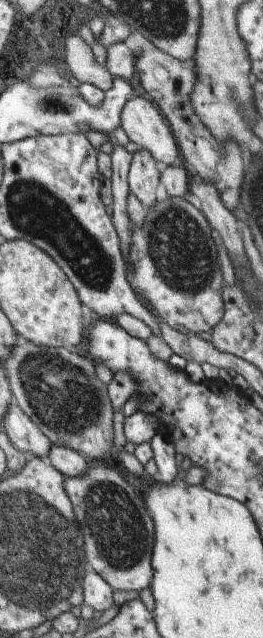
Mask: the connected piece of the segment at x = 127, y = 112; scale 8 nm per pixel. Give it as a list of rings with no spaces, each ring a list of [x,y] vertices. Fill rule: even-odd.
[[[135,96],[121,108],[119,126],[130,141],[149,150],[158,162],[166,166],[174,164],[179,149],[160,113],[148,100]]]

